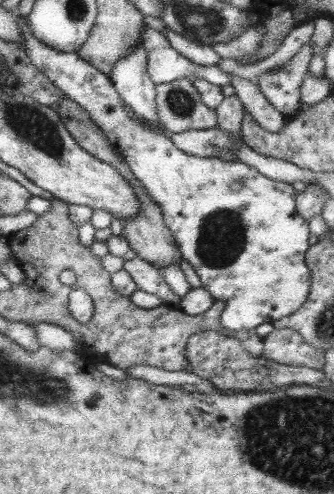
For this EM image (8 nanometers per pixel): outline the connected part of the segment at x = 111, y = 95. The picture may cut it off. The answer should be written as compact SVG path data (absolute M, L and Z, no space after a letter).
M24 16L20 18L19 24L21 24L21 34L24 34L24 42L21 42L20 44L26 49L26 55L30 57L32 64L42 72L42 74L45 74L63 94L82 107L82 109L90 115L90 119L102 129L102 132L106 135L113 151L126 162L130 167L130 170L134 173L134 176L144 185L148 194L150 194L153 200L160 206L163 214L163 221L170 229L170 232L175 236L181 257L186 259L194 267L194 270L201 280L201 286L208 290L215 300L222 300L225 302L225 307L221 312L220 319L221 325L225 329L231 331L252 330L265 322L272 323L281 318L288 317L304 304L311 285L311 272L309 266L306 266L305 261L305 255L310 246L308 238L311 235L311 232L309 231L309 223L307 220L304 220L298 214L295 203L297 192L293 189L291 184L272 180L265 174L258 172L253 166L248 166L246 163L240 161L228 162L221 158L202 158L198 155L182 152L182 150L180 150L169 138L166 138L162 132L151 131L145 126L138 124L138 122L130 120L130 116L128 116L128 112L124 110L124 106L122 106L123 102L121 101L118 92L116 92L113 82L101 70L98 70L95 66L92 66L89 62L80 58L77 53L56 51L38 41L29 30L28 21L25 20Z

